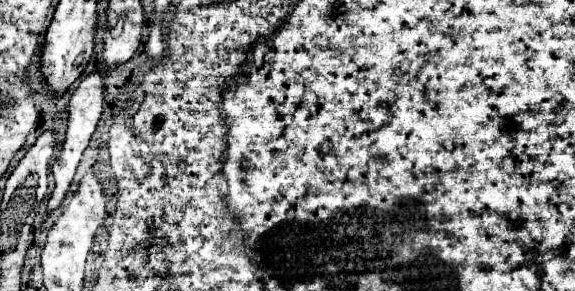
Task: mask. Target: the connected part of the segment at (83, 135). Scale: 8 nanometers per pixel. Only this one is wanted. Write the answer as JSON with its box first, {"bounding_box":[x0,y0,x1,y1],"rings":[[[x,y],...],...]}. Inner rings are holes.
{"bounding_box":[47,71,103,215],"rings":[[[95,71],[91,73],[89,77],[85,77],[79,87],[75,89],[75,93],[71,95],[71,101],[69,101],[69,125],[67,125],[67,135],[65,135],[65,141],[63,141],[63,149],[57,157],[57,161],[53,163],[53,177],[55,177],[55,191],[47,203],[47,215],[53,213],[61,201],[65,199],[65,195],[69,193],[69,185],[73,183],[73,175],[77,171],[77,165],[81,161],[81,155],[85,151],[85,147],[89,145],[91,141],[91,135],[97,127],[97,121],[103,113],[103,73],[101,71]]]}

